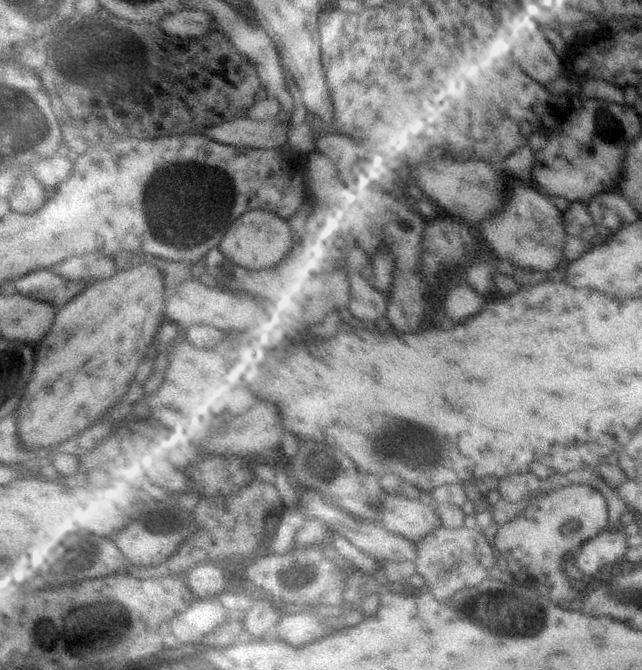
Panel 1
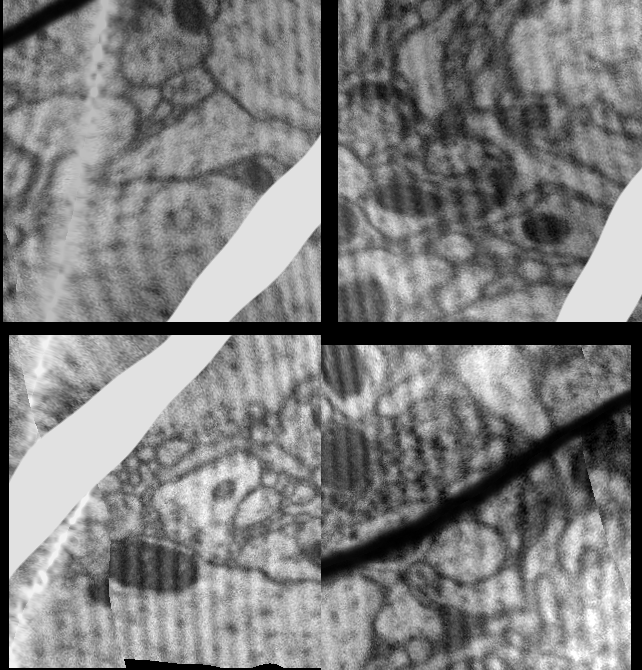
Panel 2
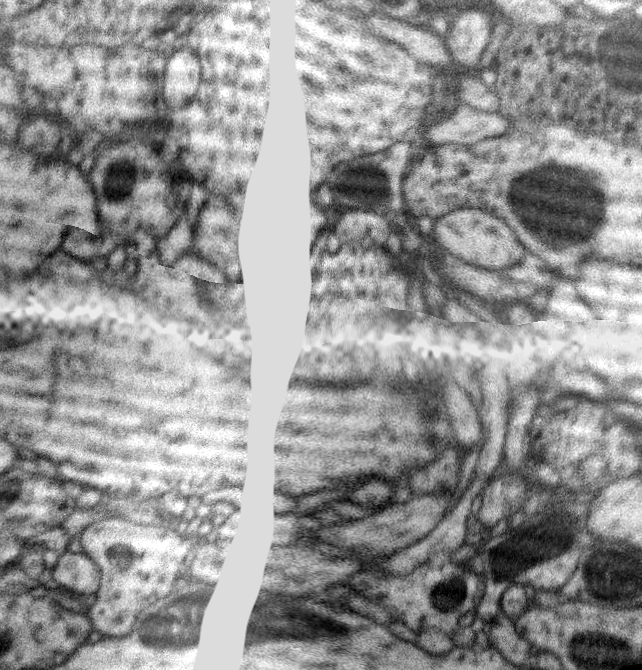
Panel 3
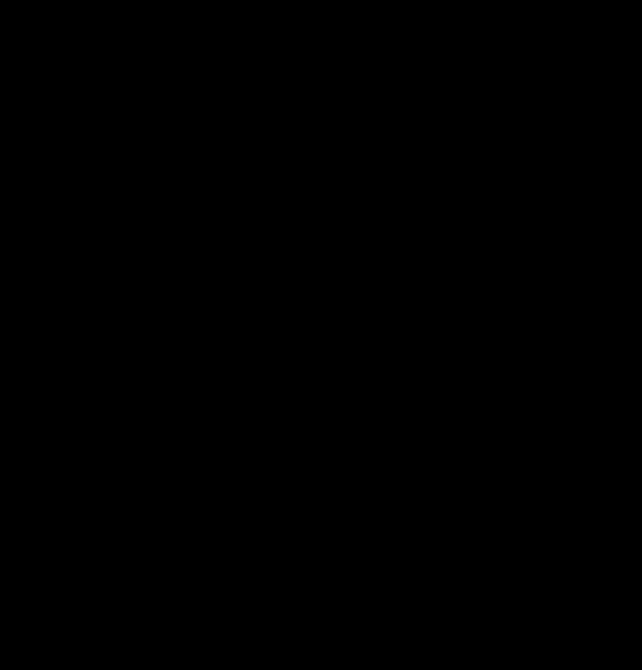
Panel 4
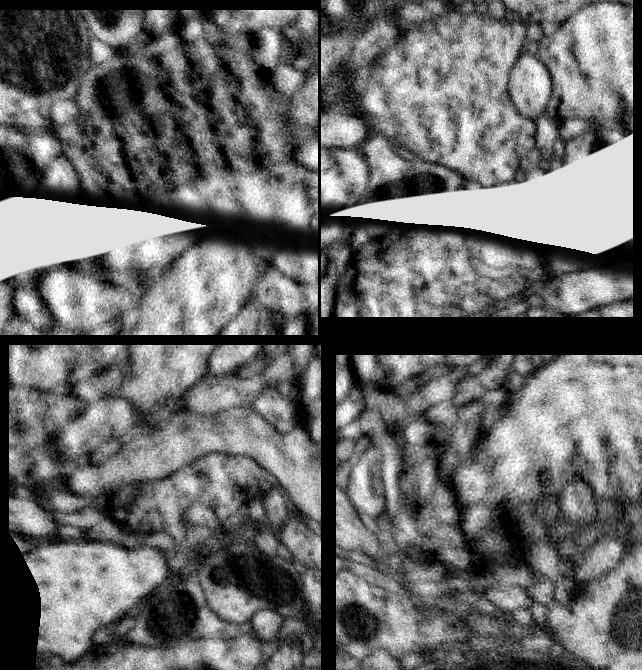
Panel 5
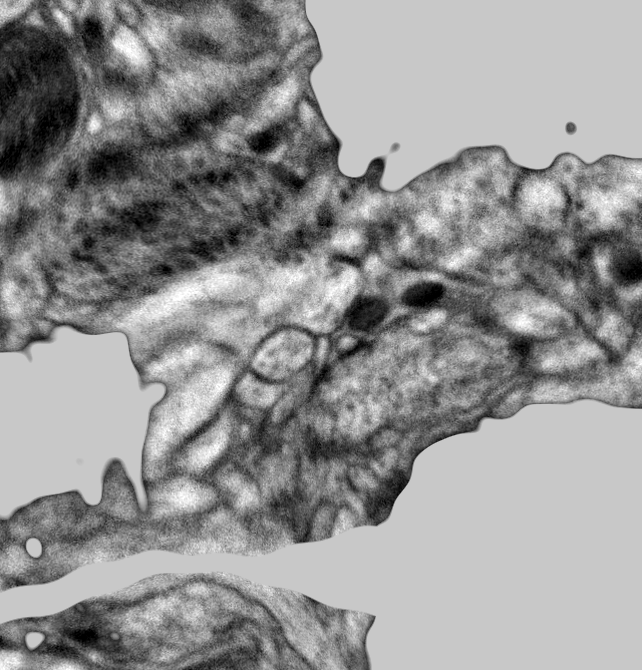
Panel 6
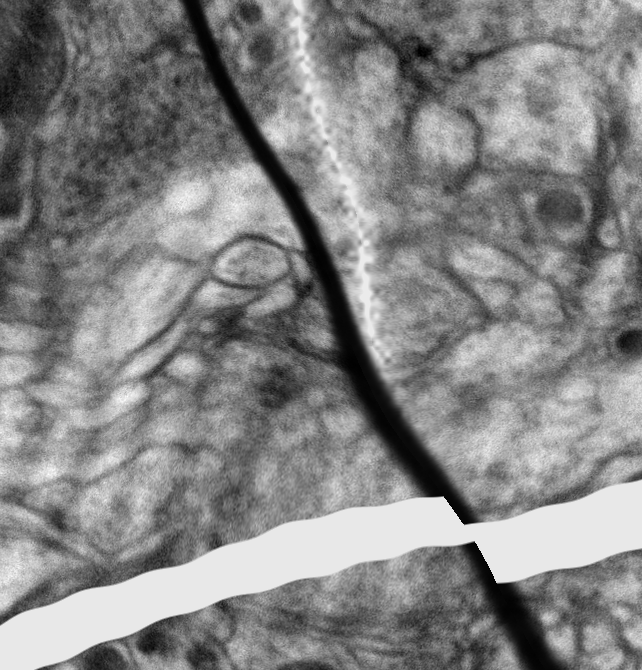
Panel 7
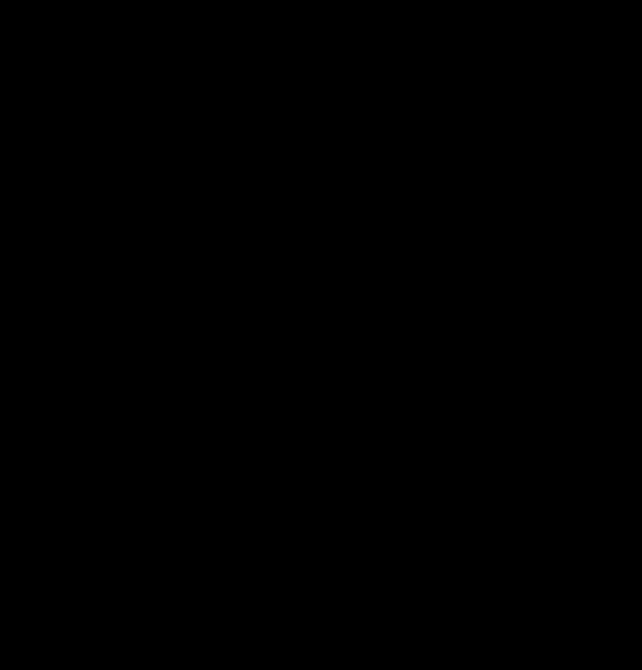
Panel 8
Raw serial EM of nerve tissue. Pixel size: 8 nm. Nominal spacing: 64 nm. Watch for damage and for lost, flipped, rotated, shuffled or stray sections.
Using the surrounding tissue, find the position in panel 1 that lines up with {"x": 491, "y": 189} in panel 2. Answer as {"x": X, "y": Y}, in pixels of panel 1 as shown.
{"x": 257, "y": 524}

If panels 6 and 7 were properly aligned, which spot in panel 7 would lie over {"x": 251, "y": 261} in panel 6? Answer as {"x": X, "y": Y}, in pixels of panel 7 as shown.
{"x": 203, "y": 164}

